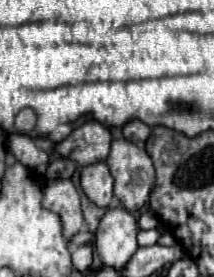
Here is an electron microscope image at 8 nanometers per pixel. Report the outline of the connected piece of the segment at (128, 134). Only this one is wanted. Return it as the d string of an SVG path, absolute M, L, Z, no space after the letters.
M131 120L123 126L123 136L127 140L133 140L135 144L143 144L147 138L149 138L149 126L143 124L141 120Z

